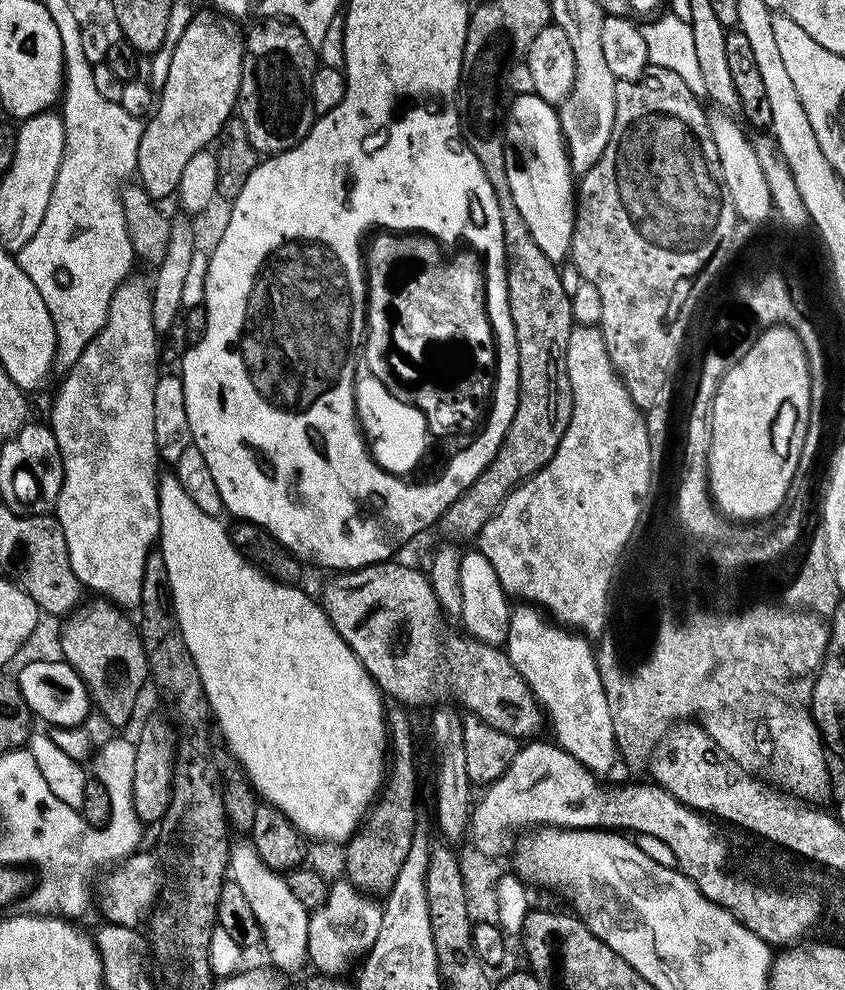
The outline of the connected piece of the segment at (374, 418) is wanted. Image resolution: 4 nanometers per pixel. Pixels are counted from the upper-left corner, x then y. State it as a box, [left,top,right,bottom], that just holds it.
[355,374,430,476]

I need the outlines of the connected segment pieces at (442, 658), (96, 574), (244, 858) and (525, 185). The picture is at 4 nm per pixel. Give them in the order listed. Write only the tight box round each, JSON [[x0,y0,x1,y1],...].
[[322,563,546,738],[50,278,160,610],[228,842,310,973],[504,94,578,266]]

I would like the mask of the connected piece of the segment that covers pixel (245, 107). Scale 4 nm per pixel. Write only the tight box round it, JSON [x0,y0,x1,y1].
[238,18,318,157]

